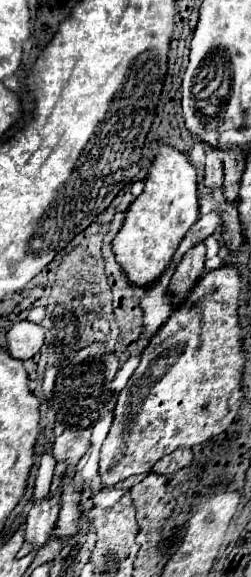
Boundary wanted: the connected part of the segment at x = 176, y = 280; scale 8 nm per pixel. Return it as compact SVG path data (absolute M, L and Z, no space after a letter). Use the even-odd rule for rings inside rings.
M198 242L182 256L180 264L176 266L176 272L172 274L172 280L170 280L174 306L178 306L186 298L186 294L192 290L192 286L204 272L204 260L206 260L204 254L206 254L206 246L204 242Z

